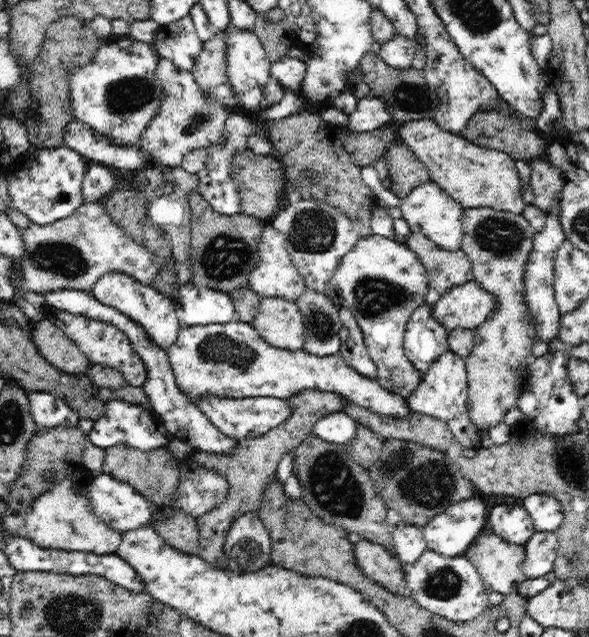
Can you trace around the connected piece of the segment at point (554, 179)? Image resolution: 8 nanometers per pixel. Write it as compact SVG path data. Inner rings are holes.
M546 157L530 162L532 170L530 186L535 199L532 204L546 215L560 210L562 198L562 174Z

